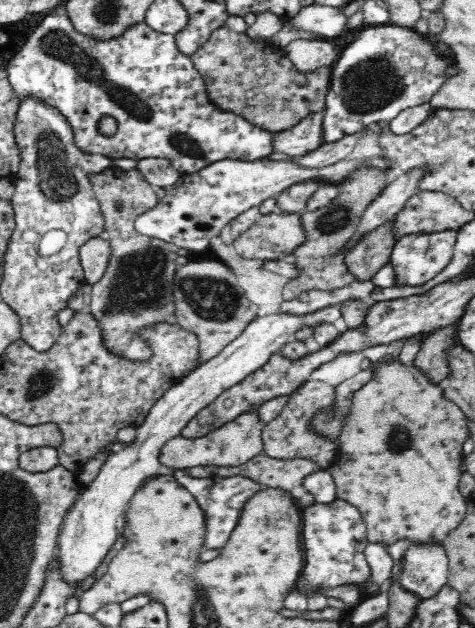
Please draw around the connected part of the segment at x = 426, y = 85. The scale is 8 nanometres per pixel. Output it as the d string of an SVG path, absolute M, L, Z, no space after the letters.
M363 24L355 40L341 51L333 63L330 92L327 94L323 111L323 138L332 142L346 135L358 132L373 122L385 122L396 113L430 103L431 98L439 91L439 87L447 81L447 69L454 66L453 57L441 55L429 35L418 33L409 26L395 24L368 25Z

